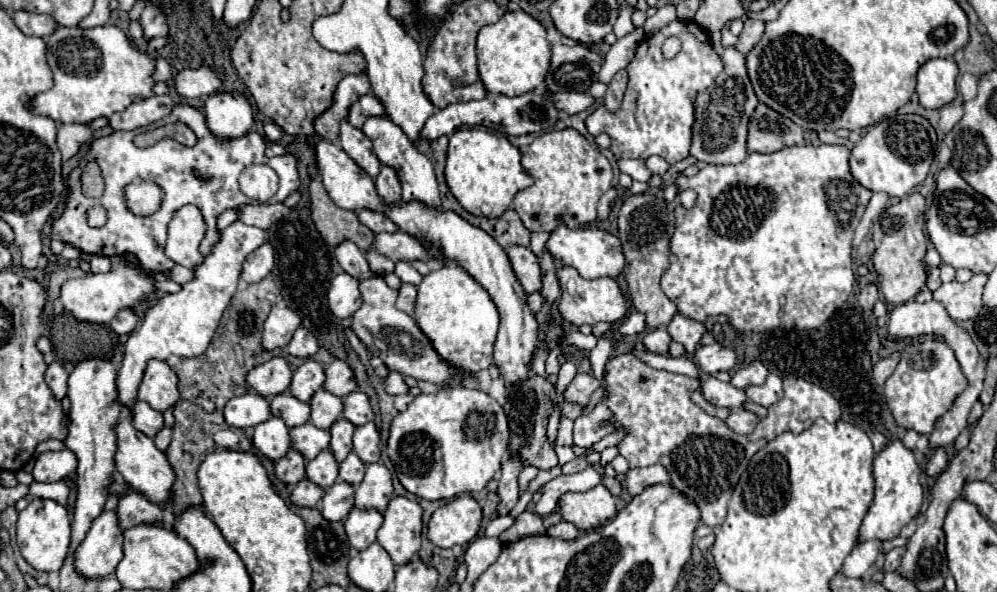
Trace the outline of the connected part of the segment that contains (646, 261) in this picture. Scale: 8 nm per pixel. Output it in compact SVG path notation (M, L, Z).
M640 194L628 196L622 204L618 216L618 236L624 244L624 278L632 296L632 306L638 312L646 314L648 328L666 326L676 314L676 304L662 292L660 278L670 268L670 238L676 228L676 216L672 210L666 210L666 200L658 194Z

